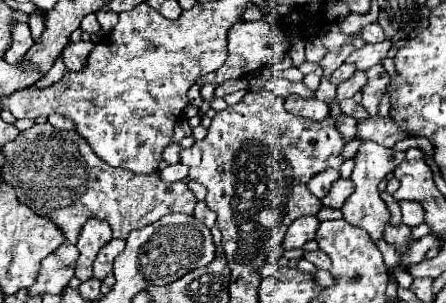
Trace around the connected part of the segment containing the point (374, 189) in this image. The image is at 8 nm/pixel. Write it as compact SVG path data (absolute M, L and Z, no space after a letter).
M360 140L360 148L358 148L358 152L356 152L356 156L354 156L354 162L356 162L354 172L352 172L354 192L352 192L352 196L344 202L342 214L344 214L344 220L350 222L352 226L364 228L364 230L372 236L374 242L376 242L378 238L382 238L384 224L386 224L388 218L390 218L390 212L388 212L384 200L382 200L380 194L378 194L378 184L380 184L380 180L382 180L388 172L392 172L402 160L404 160L404 152L398 152L398 150L394 150L394 148L384 148L384 146L376 144L376 142L362 142L362 140Z

